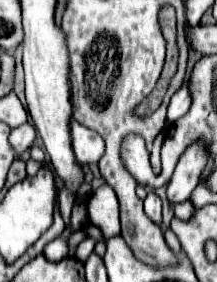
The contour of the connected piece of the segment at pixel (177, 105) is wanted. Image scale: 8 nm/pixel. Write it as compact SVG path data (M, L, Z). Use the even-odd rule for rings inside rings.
M183 83L183 87L171 97L169 109L167 109L167 121L177 121L179 117L183 117L183 113L187 113L187 109L191 107L191 95L187 89L187 83Z

